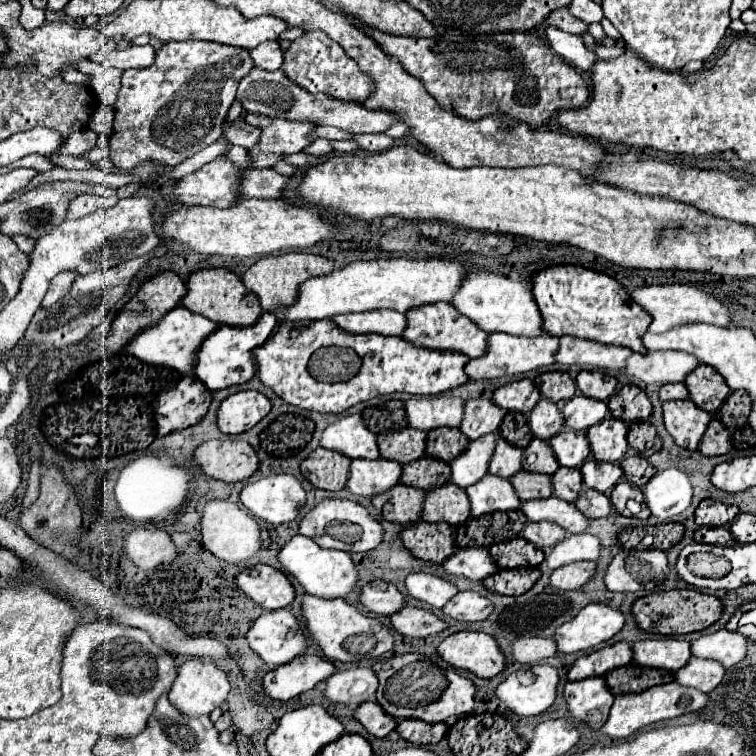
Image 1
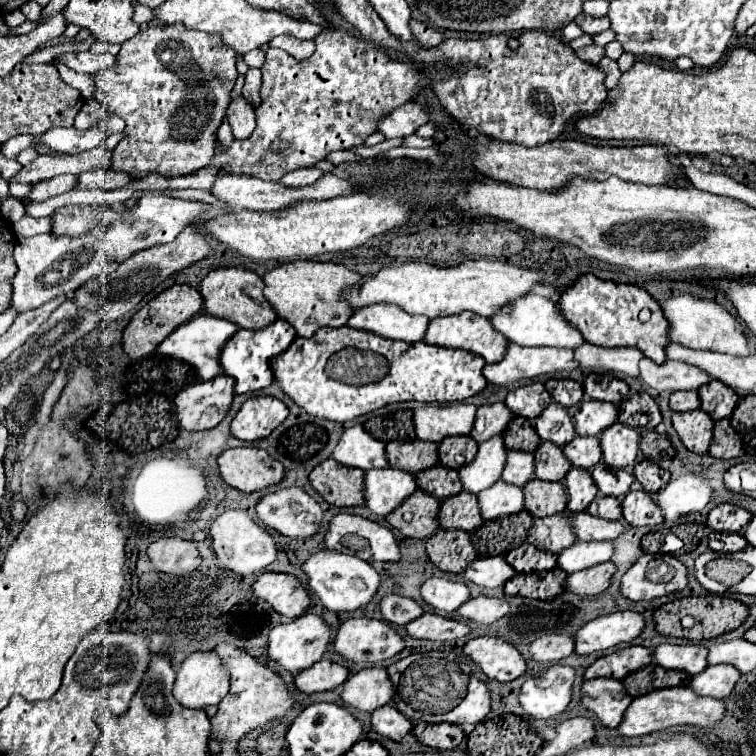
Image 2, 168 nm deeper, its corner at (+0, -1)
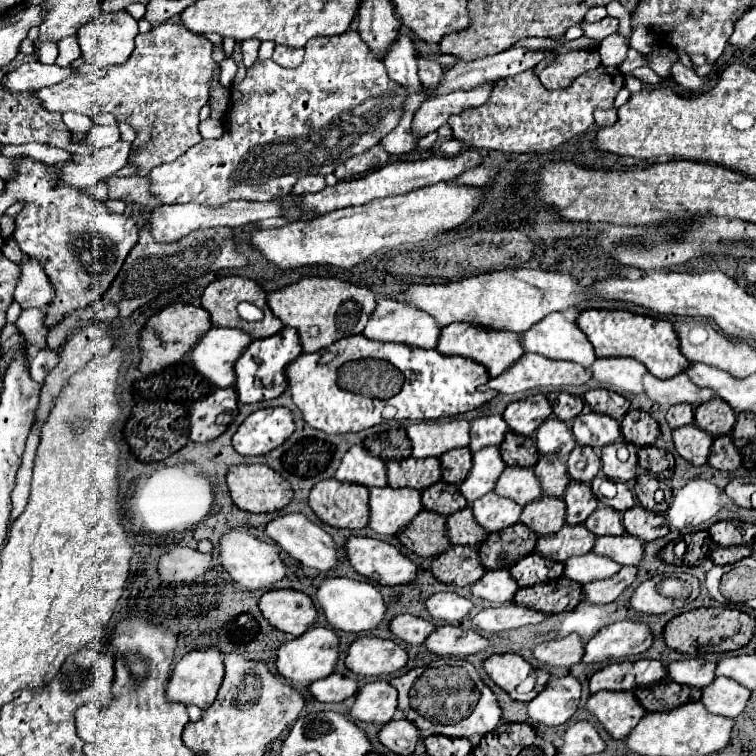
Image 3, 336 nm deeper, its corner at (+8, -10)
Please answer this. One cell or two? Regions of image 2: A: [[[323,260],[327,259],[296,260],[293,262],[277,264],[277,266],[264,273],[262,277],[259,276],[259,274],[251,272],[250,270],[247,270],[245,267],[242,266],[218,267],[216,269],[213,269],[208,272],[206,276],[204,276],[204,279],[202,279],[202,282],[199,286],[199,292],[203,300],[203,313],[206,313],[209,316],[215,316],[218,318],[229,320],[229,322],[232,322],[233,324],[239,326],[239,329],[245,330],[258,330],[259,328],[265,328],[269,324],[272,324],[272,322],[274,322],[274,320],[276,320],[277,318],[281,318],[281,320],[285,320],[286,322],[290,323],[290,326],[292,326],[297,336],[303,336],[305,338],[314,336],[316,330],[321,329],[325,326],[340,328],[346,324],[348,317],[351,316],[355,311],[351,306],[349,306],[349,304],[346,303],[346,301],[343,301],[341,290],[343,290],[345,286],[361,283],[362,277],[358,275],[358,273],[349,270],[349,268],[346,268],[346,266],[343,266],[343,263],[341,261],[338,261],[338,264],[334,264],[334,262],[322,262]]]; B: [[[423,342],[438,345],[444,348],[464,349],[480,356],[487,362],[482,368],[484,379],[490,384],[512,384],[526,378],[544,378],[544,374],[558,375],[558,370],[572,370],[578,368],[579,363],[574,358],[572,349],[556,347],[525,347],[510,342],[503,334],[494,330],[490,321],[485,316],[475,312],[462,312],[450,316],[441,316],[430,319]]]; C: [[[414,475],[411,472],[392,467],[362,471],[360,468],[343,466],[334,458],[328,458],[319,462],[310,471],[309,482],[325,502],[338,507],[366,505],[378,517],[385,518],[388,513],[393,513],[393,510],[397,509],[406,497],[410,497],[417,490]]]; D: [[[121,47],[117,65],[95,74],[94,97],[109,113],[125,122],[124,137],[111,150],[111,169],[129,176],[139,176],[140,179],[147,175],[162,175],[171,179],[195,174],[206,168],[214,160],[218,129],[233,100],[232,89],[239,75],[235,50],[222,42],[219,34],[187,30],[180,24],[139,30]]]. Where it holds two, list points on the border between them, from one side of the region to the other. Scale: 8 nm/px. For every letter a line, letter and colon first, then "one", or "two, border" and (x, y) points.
A: two, border (262, 277), (263, 297), (277, 317)
B: two, border (509, 341), (506, 344), (503, 356), (498, 361), (487, 363)
C: two, border (365, 471), (362, 484), (364, 504)
D: one

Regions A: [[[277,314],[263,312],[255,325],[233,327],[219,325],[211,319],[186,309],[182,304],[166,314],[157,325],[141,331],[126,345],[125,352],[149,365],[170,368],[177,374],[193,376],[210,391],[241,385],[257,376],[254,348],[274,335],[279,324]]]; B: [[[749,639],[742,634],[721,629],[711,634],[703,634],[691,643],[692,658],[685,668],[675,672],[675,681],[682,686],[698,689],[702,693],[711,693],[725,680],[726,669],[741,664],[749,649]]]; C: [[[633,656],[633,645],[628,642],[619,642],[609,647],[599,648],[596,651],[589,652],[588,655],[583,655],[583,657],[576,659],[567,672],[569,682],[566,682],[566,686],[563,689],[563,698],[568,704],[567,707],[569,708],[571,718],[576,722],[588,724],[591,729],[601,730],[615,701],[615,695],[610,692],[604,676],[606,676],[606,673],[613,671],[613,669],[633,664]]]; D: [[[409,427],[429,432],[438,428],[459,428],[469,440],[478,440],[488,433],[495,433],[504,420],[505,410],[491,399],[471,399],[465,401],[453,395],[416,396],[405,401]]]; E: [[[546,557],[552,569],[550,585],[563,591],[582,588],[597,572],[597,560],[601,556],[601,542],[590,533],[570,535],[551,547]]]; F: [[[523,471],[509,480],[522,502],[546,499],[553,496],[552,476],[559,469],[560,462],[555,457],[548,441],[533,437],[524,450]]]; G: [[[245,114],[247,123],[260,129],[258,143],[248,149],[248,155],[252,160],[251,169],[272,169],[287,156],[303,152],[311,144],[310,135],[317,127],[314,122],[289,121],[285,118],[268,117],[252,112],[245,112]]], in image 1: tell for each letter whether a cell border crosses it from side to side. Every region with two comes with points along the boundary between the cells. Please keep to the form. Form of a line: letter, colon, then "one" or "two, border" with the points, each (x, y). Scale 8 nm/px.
A: two, border (219, 325), (197, 350), (196, 363), (192, 369), (192, 374)
B: two, border (692, 656), (712, 658), (717, 660), (725, 669)
C: two, border (603, 676), (589, 676), (569, 682)
D: two, border (465, 402), (463, 415), (459, 427)
E: two, border (596, 561), (581, 560), (570, 562), (552, 571)
F: two, border (523, 470), (544, 473), (550, 476)
G: one

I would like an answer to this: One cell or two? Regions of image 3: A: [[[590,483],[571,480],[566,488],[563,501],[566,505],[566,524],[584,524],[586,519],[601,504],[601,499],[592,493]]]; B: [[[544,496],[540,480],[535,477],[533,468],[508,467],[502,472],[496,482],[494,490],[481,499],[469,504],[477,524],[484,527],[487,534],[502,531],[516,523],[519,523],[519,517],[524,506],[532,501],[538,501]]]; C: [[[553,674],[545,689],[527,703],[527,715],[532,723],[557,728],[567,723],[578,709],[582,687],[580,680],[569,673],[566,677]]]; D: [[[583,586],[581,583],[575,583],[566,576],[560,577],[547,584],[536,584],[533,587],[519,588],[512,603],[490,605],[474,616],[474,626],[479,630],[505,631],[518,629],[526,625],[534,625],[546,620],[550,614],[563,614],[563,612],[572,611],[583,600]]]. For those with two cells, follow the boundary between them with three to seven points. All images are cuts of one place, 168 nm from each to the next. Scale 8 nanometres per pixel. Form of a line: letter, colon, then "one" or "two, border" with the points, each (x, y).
A: one
B: two, border (492, 490), (510, 498), (523, 507)
C: one
D: two, border (512, 602), (534, 606), (548, 615)

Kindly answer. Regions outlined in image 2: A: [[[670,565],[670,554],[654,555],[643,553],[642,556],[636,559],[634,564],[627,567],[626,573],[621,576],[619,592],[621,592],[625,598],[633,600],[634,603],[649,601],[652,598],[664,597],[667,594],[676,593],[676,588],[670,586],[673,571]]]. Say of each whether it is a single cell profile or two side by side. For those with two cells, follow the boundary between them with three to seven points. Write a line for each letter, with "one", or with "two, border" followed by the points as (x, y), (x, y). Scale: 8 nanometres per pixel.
A: one

